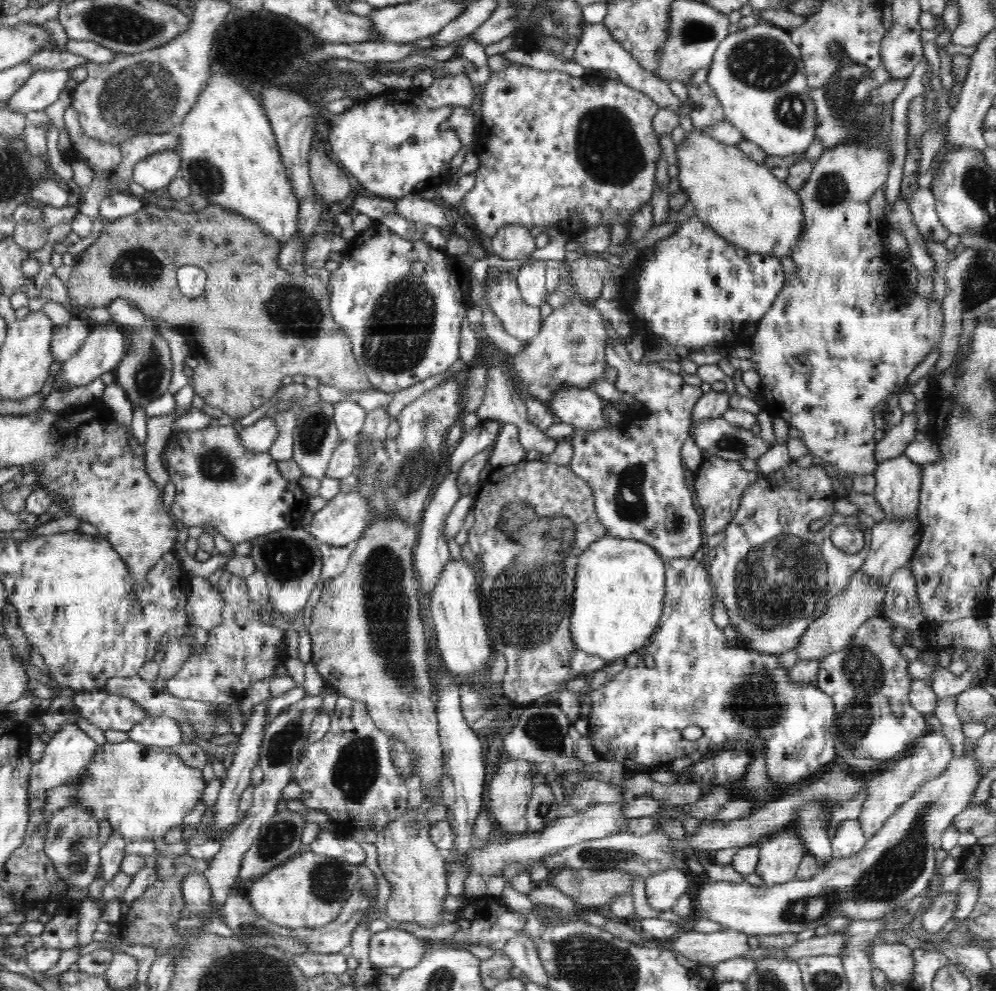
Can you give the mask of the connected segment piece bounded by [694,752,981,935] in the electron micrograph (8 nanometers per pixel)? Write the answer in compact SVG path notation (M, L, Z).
M964 753L961 757L953 757L953 759L948 763L946 770L939 774L934 780L929 780L927 783L924 783L918 792L914 793L914 796L911 796L910 799L906 800L904 804L901 804L893 813L892 816L889 816L884 822L882 828L880 828L879 832L876 832L876 835L873 838L868 839L868 842L864 844L864 848L860 850L860 852L856 852L854 856L848 856L848 858L832 858L832 860L828 860L828 864L822 864L820 870L812 876L812 878L808 878L808 880L798 880L794 879L782 884L773 884L766 885L763 884L761 886L753 886L746 881L742 883L736 882L728 882L728 881L704 881L702 886L699 889L698 895L696 896L696 900L694 902L695 907L695 915L698 918L708 918L708 920L713 920L718 924L721 924L725 928L730 928L732 930L736 930L738 932L742 932L746 935L772 935L772 934L784 934L786 932L797 934L800 931L806 930L807 928L818 928L818 926L822 926L822 924L828 924L835 915L850 917L851 919L860 919L860 920L876 920L882 918L887 912L894 910L896 908L900 908L904 906L908 902L908 900L912 900L912 898L916 898L919 894L922 894L926 888L928 888L928 882L930 882L930 878L934 876L934 872L936 870L936 859L935 852L941 846L941 837L943 833L947 831L947 829L953 824L953 820L956 815L959 815L965 808L968 806L968 802L974 798L974 792L976 792L976 786L978 786L978 782L980 782L980 769L978 769L978 761L974 759L974 755L969 753Z

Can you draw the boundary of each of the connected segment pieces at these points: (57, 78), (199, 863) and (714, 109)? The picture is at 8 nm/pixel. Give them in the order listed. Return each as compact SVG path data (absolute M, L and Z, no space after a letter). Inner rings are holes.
M44 69L36 71L7 101L7 108L26 115L31 111L44 111L58 100L71 78L70 69Z
M189 854L177 857L162 855L156 857L155 872L156 881L150 885L144 893L135 899L127 913L121 916L119 937L126 945L142 944L156 948L156 954L162 954L172 947L182 945L182 931L170 930L172 924L181 918L180 910L185 906L181 884L188 873L203 873L208 866L209 860L198 860Z
M690 80L684 84L689 91L689 100L692 99L692 103L694 103L690 119L696 129L704 130L714 127L725 120L725 111L716 97L716 93L710 89L708 82L704 82L700 86L693 86Z

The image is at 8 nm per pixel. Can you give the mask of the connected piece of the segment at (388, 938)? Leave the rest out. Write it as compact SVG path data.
M400 929L373 933L369 942L369 959L375 967L414 968L425 953L425 940Z

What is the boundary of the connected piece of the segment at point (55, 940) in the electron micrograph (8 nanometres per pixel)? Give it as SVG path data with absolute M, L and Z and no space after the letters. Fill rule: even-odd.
M78 910L74 916L53 914L51 919L44 924L44 930L40 935L40 938L44 941L44 947L54 947L61 951L76 948L78 946L78 915Z

